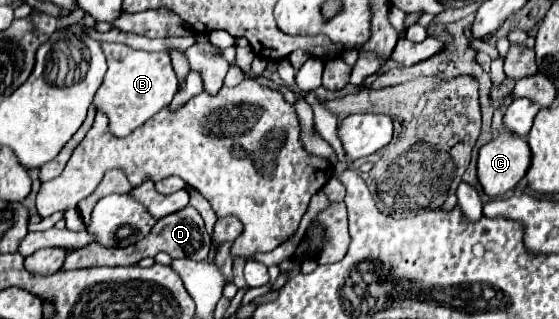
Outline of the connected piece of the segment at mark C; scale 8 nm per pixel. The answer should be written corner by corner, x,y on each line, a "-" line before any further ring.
500,132
478,152
478,182
486,196
496,198
512,190
528,170
528,142

